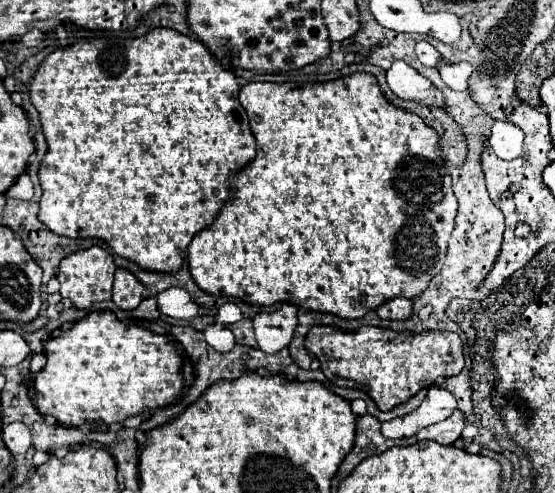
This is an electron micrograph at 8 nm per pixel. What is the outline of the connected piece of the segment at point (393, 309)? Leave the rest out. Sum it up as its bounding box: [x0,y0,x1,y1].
[376,298,412,320]

